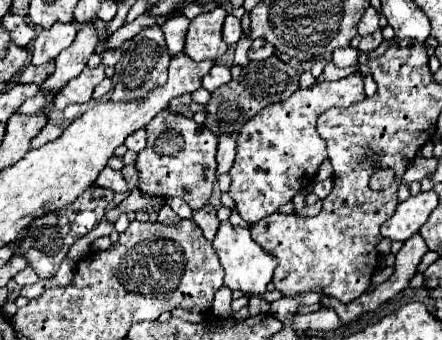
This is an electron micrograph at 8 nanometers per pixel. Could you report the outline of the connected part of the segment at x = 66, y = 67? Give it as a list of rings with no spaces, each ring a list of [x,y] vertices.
[[[91,23],[81,25],[75,41],[65,51],[61,51],[61,55],[55,59],[53,75],[49,75],[39,89],[57,95],[69,83],[69,79],[77,77],[85,69],[87,59],[93,55],[97,43],[99,43],[97,29]]]

